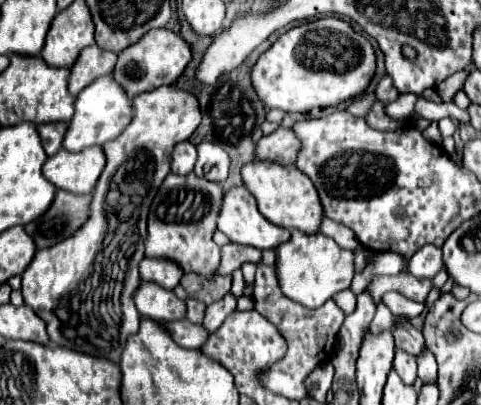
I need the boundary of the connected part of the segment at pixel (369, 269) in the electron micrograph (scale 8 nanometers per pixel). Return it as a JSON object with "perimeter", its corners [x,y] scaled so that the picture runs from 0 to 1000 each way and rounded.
{"perimeter":[[[784,620],[767,654],[742,674],[734,684],[734,699],[730,699],[730,719],[742,728],[751,719],[763,714],[763,704],[788,684],[788,679],[825,679],[834,674],[834,664],[842,659],[842,635],[834,625],[821,625],[821,620]]]}

